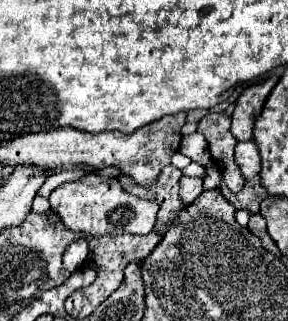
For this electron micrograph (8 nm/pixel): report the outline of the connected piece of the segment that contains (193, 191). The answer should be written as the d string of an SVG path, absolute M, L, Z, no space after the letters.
M181 177L179 179L179 187L181 187L179 197L181 197L181 201L185 205L189 205L203 191L203 185L201 183L203 183L201 179L193 179L193 177Z

